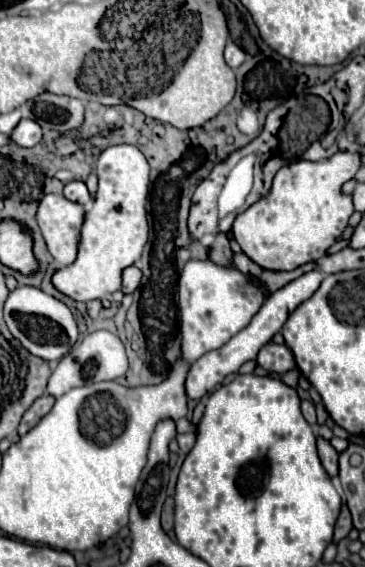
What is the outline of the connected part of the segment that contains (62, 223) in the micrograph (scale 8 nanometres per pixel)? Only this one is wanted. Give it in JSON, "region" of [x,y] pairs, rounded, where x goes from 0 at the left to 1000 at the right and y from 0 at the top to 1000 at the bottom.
{"region":[[[126,342],[110,353],[99,388],[126,420],[148,459],[175,473],[208,459],[219,430],[219,399],[230,392],[230,363],[159,342]]]}

